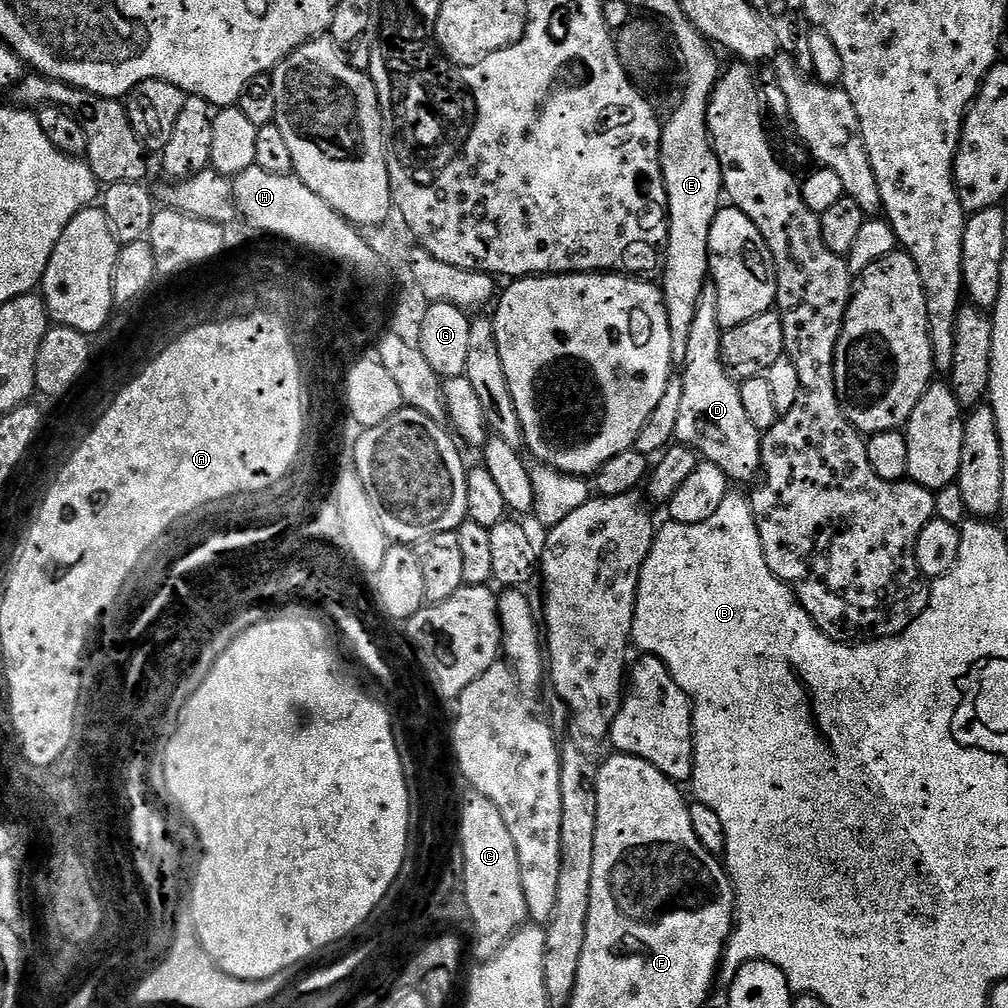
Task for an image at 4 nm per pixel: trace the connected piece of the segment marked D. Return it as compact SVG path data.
M708 282L698 298L694 322L690 325L690 338L687 339L686 362L682 369L682 406L678 409L676 440L691 448L697 457L718 466L718 470L725 472L729 481L755 481L762 472L762 434L754 422L750 422L750 417L742 407L739 383L732 380L722 366L723 337L724 332L718 322L718 294L715 286Z

